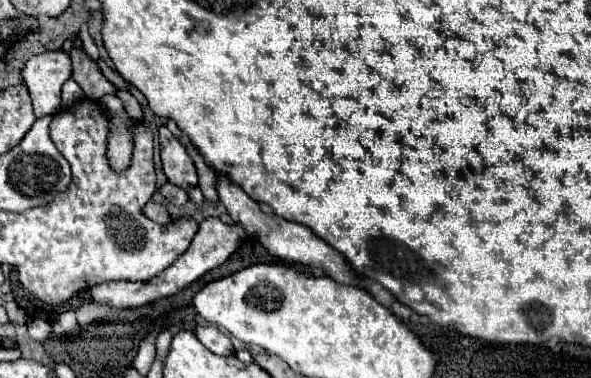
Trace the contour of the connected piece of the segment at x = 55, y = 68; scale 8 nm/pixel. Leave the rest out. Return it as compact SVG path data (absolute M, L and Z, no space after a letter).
M62 50L32 56L20 74L24 86L28 86L34 114L52 114L58 108L58 92L72 74L70 56Z

